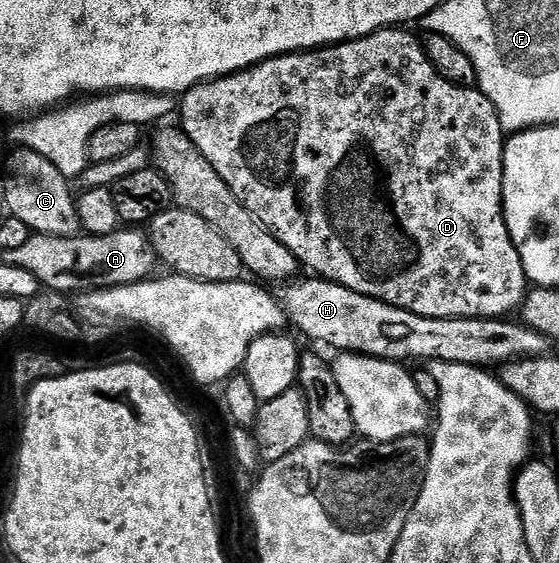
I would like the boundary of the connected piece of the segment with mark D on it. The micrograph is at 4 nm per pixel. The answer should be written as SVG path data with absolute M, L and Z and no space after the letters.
M403 27L379 29L373 35L357 41L305 53L287 53L284 57L263 61L252 69L232 73L230 77L219 77L216 81L198 85L196 89L182 94L181 128L209 159L209 163L213 163L221 179L225 179L244 207L278 234L281 243L285 243L285 247L289 247L306 268L308 265L315 272L312 274L335 281L366 297L388 301L390 305L433 319L506 318L514 309L515 312L522 310L529 292L529 282L505 220L505 122L495 110L495 104L478 88L456 85L443 76L427 56L424 42L407 32L411 31Z

